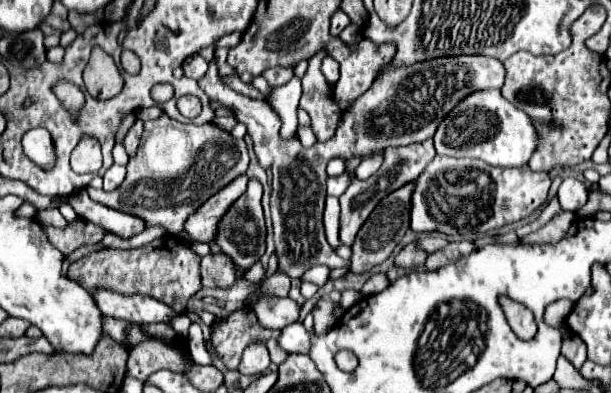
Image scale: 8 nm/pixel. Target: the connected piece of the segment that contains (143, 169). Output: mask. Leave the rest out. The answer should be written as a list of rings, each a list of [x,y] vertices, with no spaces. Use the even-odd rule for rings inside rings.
[[[163,113],[157,120],[145,121],[145,136],[137,154],[129,158],[127,176],[113,192],[87,188],[89,198],[113,210],[137,216],[145,226],[163,226],[171,234],[183,230],[185,220],[217,190],[239,174],[245,174],[249,154],[245,140],[233,138],[217,124],[181,124]]]

